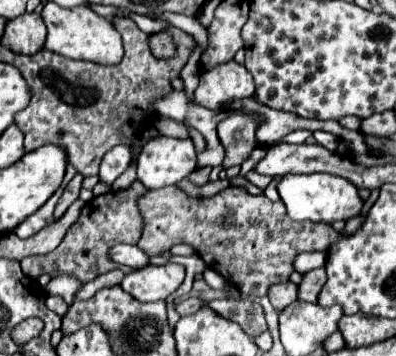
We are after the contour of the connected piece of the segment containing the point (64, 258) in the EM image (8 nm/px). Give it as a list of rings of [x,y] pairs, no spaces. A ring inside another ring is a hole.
[[[135,181],[125,191],[111,191],[107,195],[93,197],[89,203],[85,203],[77,223],[73,223],[69,227],[65,239],[61,241],[61,245],[55,251],[21,259],[21,269],[25,269],[25,275],[29,275],[33,279],[37,279],[43,273],[47,273],[51,277],[73,275],[81,283],[87,283],[87,281],[93,281],[95,277],[115,269],[117,263],[111,261],[109,249],[119,243],[137,245],[137,241],[141,239],[143,221],[141,221],[141,215],[137,209],[137,193],[143,193],[143,191],[147,191],[147,189],[139,181]]]

